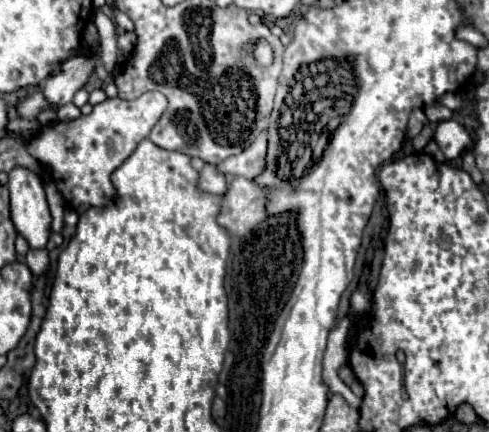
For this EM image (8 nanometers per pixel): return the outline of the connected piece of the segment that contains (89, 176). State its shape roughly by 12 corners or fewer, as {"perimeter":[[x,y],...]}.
{"perimeter":[[166,96],[106,98],[26,146],[78,214],[110,206],[110,174]]}

